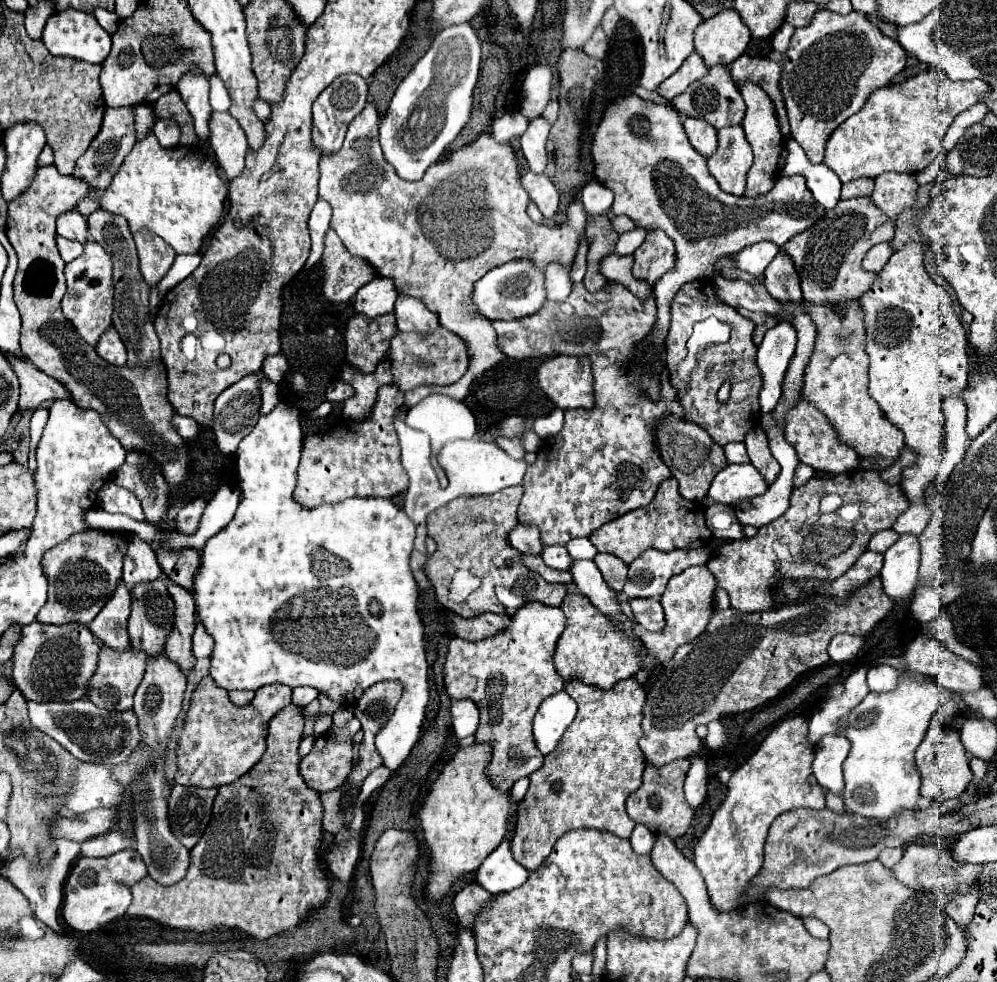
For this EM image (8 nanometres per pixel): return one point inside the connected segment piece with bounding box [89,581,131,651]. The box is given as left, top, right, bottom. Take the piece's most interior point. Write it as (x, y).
(109, 627)

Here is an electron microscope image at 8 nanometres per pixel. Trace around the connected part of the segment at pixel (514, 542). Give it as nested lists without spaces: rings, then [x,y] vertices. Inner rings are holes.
[[[517,523],[513,527],[513,531],[509,533],[509,543],[517,551],[529,553],[529,555],[539,555],[541,547],[543,547],[541,539],[539,539],[539,529],[533,525],[523,525],[523,523]]]

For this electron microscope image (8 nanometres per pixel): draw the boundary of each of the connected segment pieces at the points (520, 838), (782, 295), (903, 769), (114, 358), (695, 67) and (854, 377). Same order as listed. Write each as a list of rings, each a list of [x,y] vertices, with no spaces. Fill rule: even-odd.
[[[629,677],[613,689],[601,691],[575,679],[565,683],[565,691],[579,707],[577,715],[555,751],[545,755],[543,767],[531,773],[531,785],[519,813],[521,821],[511,839],[511,853],[527,871],[535,871],[549,857],[557,839],[571,829],[599,829],[629,839],[635,827],[625,811],[625,799],[641,785],[645,769],[645,757],[637,745],[643,733],[643,687]]]
[[[779,251],[775,255],[775,259],[769,263],[769,267],[765,271],[763,285],[773,299],[777,299],[779,303],[785,303],[785,305],[793,305],[793,309],[799,309],[799,305],[803,301],[801,279],[787,253]]]
[[[911,673],[895,691],[885,695],[869,693],[845,719],[841,719],[843,727],[837,725],[837,735],[851,743],[843,763],[843,799],[847,811],[873,819],[889,819],[899,809],[917,809],[921,779],[915,767],[915,749],[923,741],[939,703],[945,699],[959,703],[949,691],[933,683],[919,683],[919,677],[919,673]]]
[[[111,327],[107,333],[103,333],[103,337],[101,337],[101,341],[97,343],[95,349],[97,349],[97,355],[101,355],[101,359],[105,359],[111,365],[123,367],[125,361],[127,361],[125,345],[123,345],[121,337],[117,335],[115,327]]]
[[[691,53],[691,55],[687,57],[687,61],[685,61],[669,79],[665,79],[665,81],[659,85],[657,93],[659,93],[661,97],[673,101],[673,99],[675,99],[677,95],[681,95],[693,81],[703,79],[703,77],[707,75],[707,71],[709,71],[709,69],[707,69],[707,65],[703,63],[701,55]]]
[[[859,299],[833,311],[831,307],[817,307],[803,301],[803,307],[811,313],[817,325],[817,343],[813,357],[805,371],[803,397],[815,405],[837,431],[837,439],[855,449],[859,457],[873,459],[879,469],[891,467],[903,447],[903,431],[885,419],[885,413],[867,393],[867,367],[869,359],[865,353],[865,329],[861,317]]]

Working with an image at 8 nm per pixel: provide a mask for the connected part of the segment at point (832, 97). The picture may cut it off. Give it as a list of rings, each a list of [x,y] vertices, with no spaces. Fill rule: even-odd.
[[[821,9],[813,15],[807,27],[799,27],[793,33],[789,49],[785,53],[785,67],[781,73],[781,93],[787,107],[787,117],[791,125],[791,137],[803,147],[811,163],[823,161],[825,143],[831,133],[853,113],[857,113],[867,97],[879,89],[887,87],[891,77],[897,75],[907,61],[905,49],[891,37],[883,35],[877,25],[873,25],[865,15],[851,11],[849,15],[839,15],[829,9]]]

